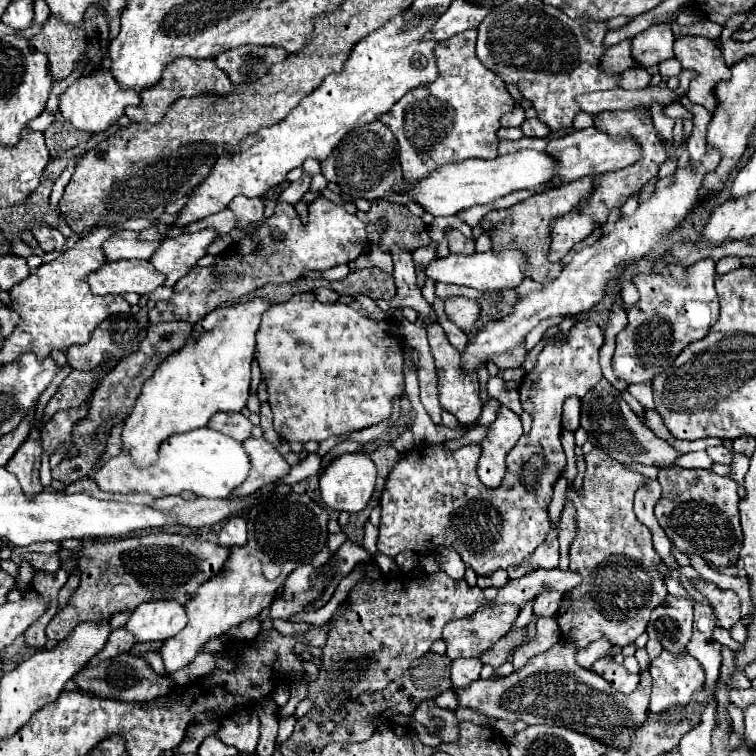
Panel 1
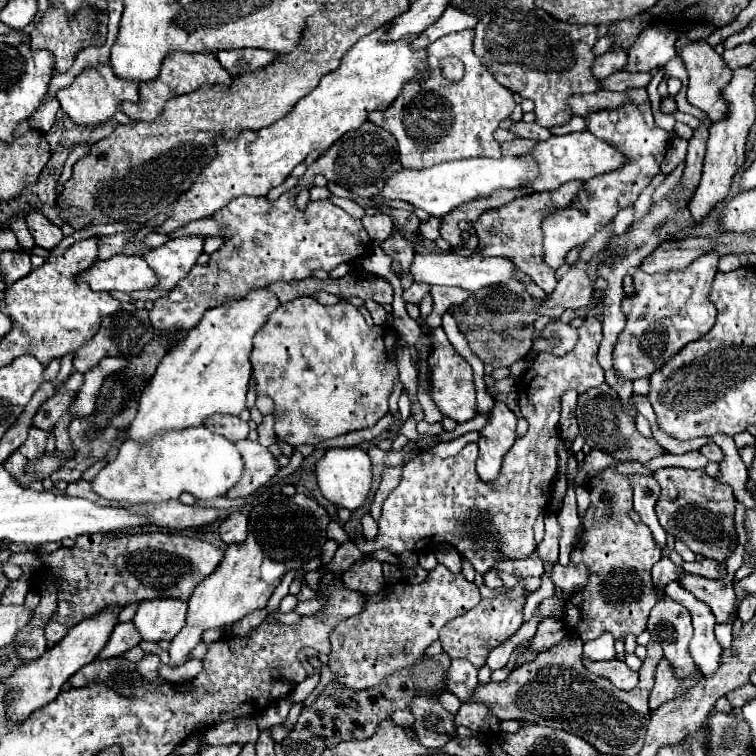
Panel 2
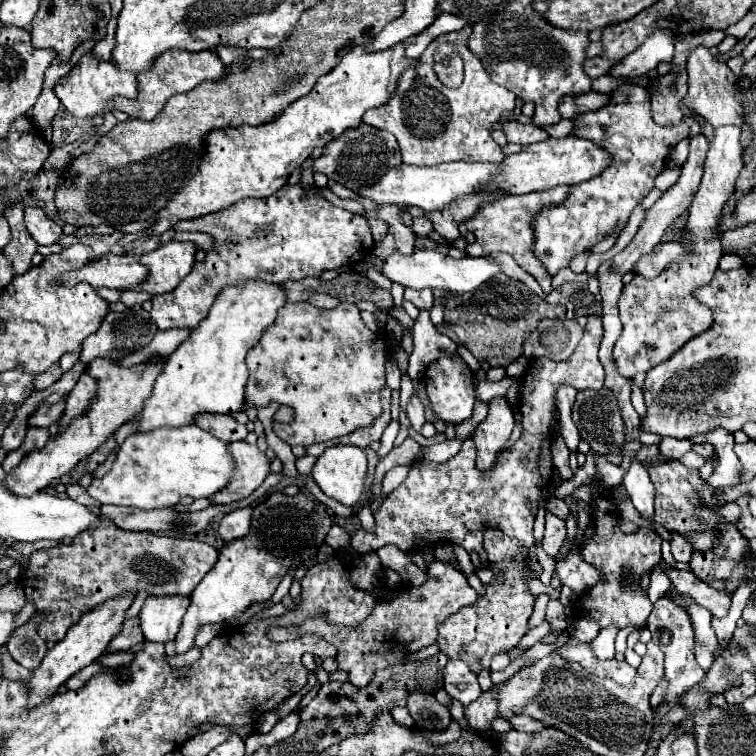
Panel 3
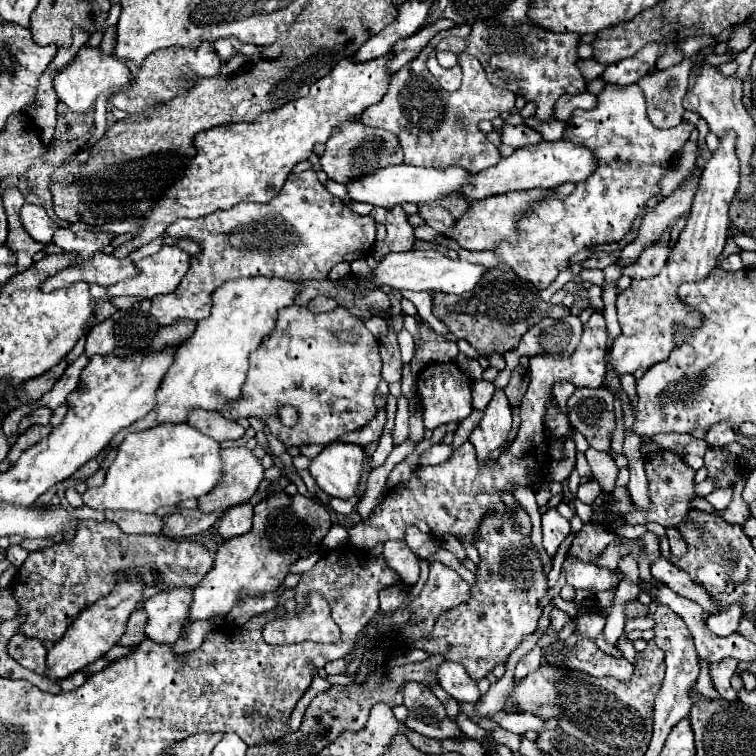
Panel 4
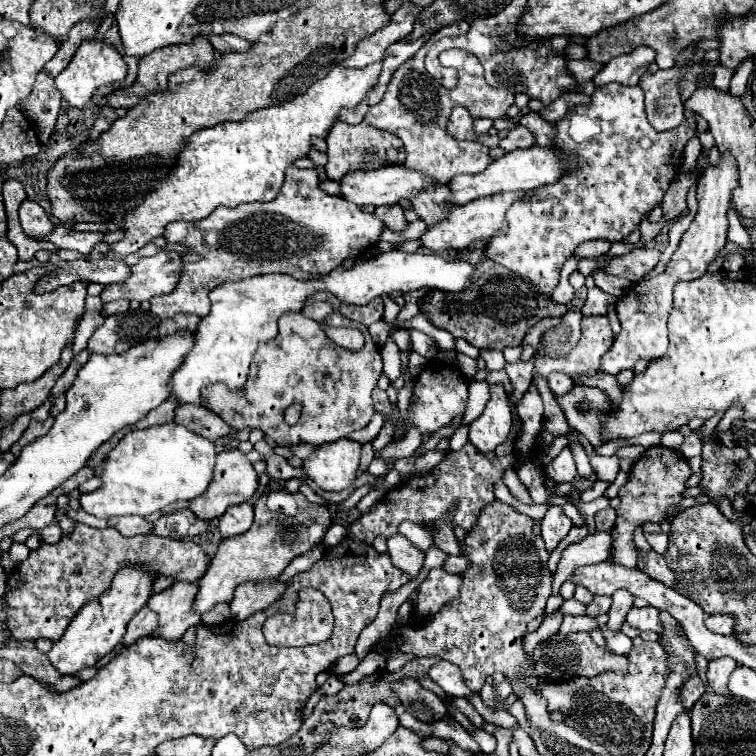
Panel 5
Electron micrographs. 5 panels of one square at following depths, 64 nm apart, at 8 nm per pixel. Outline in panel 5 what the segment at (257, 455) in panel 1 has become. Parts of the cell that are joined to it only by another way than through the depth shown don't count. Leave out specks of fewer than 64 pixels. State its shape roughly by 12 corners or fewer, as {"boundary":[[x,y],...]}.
{"boundary":[[240,450],[220,452],[208,490],[190,502],[204,522],[246,502],[258,474]]}

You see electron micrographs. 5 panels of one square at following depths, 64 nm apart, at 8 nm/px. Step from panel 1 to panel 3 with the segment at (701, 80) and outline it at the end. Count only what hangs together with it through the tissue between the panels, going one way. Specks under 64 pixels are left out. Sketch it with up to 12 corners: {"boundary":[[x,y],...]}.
{"boundary":[[700,46],[688,58],[684,104],[712,128],[752,128],[732,70]]}

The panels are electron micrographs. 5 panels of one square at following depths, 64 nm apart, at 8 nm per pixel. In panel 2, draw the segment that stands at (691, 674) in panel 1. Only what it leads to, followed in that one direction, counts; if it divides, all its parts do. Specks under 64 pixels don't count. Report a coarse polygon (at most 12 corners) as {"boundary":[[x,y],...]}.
{"boundary":[[664,658],[656,668],[650,710],[684,694],[696,678],[678,680]]}

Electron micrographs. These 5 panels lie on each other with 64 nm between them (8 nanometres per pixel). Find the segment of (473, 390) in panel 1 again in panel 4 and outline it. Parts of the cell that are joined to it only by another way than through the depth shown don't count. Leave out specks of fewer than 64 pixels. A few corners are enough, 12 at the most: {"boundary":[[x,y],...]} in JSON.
{"boundary":[[456,362],[418,376],[426,430],[472,414],[472,380]]}

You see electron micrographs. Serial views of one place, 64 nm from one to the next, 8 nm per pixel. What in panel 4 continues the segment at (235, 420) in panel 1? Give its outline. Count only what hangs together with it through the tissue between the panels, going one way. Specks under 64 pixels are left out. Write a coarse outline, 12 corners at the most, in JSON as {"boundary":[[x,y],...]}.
{"boundary":[[190,410],[188,426],[216,442],[238,440],[244,428],[220,412]]}

